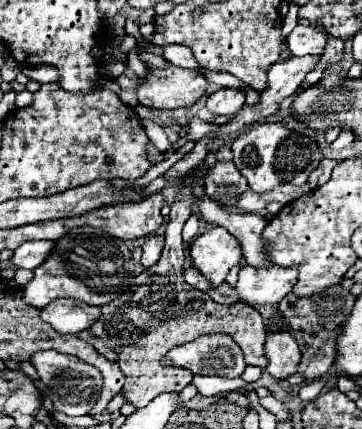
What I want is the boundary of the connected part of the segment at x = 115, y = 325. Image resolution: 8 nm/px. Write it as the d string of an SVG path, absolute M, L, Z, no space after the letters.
M185 184L177 194L175 204L171 206L161 260L151 268L145 268L119 300L103 306L101 308L103 316L97 320L97 324L91 326L91 332L117 352L119 356L117 364L123 368L123 374L127 378L123 386L125 398L137 410L145 408L161 392L177 394L191 382L193 378L191 372L183 372L181 368L161 368L161 358L165 356L167 350L191 342L203 334L229 334L245 352L247 364L259 366L263 370L267 368L265 326L259 314L243 302L229 306L217 304L205 292L193 290L183 280L181 270L185 262L185 246L181 240L181 230L185 220L191 216L191 204L193 204L191 188L187 188Z

